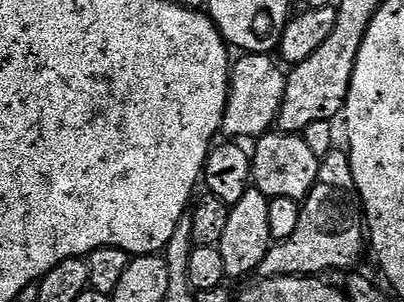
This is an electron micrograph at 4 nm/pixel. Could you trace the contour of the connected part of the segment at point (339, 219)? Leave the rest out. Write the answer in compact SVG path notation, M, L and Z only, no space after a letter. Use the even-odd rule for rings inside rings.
M318 184L300 203L300 208L299 225L295 232L291 232L287 240L270 245L259 267L260 277L321 276L324 270L352 271L361 253L367 250L367 234L362 219L349 211L344 196L333 186Z

